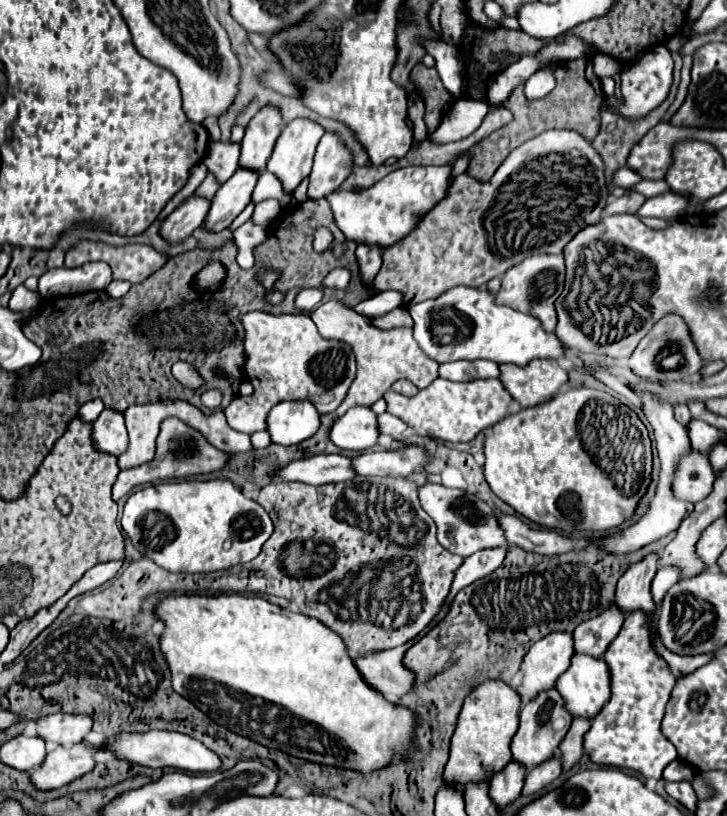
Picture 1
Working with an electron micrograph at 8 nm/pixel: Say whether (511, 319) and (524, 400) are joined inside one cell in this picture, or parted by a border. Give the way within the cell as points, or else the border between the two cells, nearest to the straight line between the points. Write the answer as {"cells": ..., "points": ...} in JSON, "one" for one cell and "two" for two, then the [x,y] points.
{"cells":"two","points":[[500,365],[511,363],[526,366],[529,362],[532,362],[537,358],[554,358],[561,362]]}

